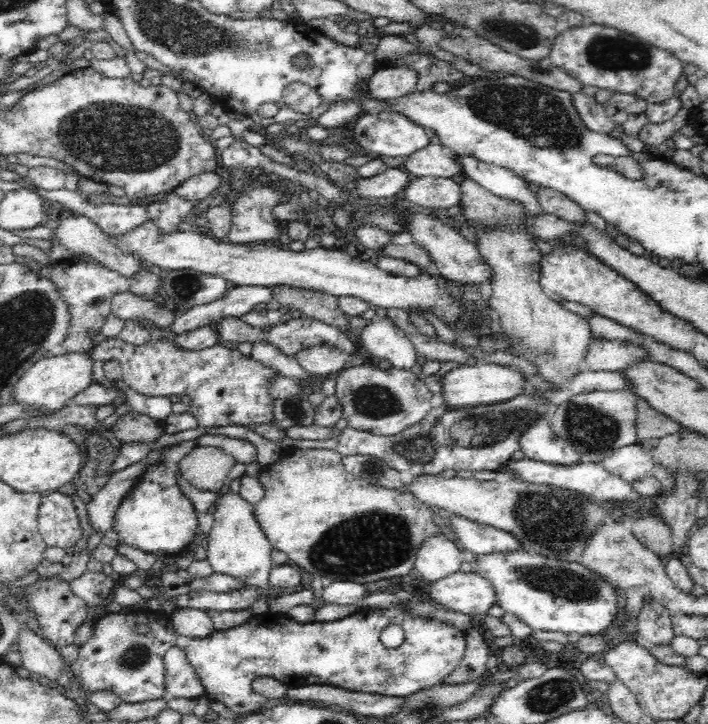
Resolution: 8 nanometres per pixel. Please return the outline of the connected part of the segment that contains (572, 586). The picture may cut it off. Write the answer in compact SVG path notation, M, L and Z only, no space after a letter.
M526 550L477 555L475 574L487 578L496 590L496 604L525 622L532 631L564 632L571 637L601 635L616 622L619 590L605 576L589 570L580 562L562 562Z

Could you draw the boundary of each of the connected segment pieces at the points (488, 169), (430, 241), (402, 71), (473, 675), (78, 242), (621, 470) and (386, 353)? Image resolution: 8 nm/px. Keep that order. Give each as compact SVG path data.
M456 154L465 176L477 182L482 188L496 196L518 201L533 217L542 213L542 207L535 192L528 187L527 180L520 178L512 170L478 160L475 156Z
M417 212L406 216L406 221L408 221L413 243L424 247L428 251L432 262L437 266L438 273L452 279L454 282L461 282L462 285L488 284L492 281L492 267L484 261L478 247L468 242L464 236L456 233L456 230L448 228L437 218L417 214Z
M382 66L372 75L369 90L379 100L402 98L415 91L418 80L416 69L408 66Z
M470 627L465 630L467 634L466 651L462 660L458 663L443 684L464 684L472 682L487 674L486 661L488 655L493 652L489 643L484 641L482 629Z
M75 215L64 218L58 229L54 231L55 235L52 240L46 242L33 242L38 244L46 252L50 265L58 262L67 261L74 258L74 255L84 253L92 256L98 263L103 264L110 270L115 270L122 276L130 279L134 278L138 272L144 272L144 267L136 261L131 254L123 254L119 249L106 237L105 233L98 228L98 225L84 215Z
M638 442L612 452L600 464L609 474L631 483L651 477L657 466Z
M388 317L374 318L357 337L363 351L376 356L376 362L390 362L396 370L410 370L416 364L416 349L399 326Z

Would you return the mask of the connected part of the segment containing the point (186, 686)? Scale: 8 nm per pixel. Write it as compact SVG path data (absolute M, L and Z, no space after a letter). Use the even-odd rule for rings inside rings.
M172 647L165 654L166 692L163 698L198 699L205 696L204 686L196 671L186 659L185 652L180 647Z

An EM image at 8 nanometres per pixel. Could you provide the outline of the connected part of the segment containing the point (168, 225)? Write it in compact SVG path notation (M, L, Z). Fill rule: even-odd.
M173 192L148 205L147 212L160 230L168 234L168 232L176 232L178 224L196 206L194 201L184 199Z

